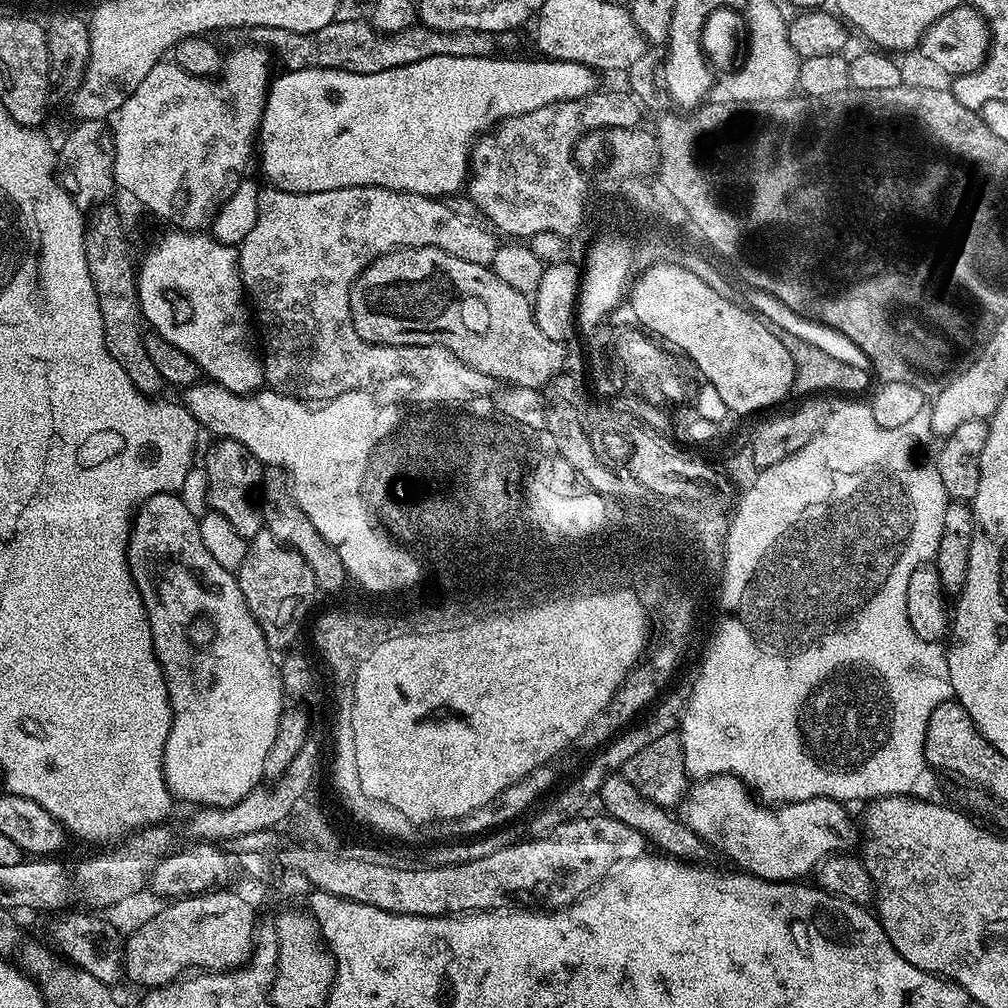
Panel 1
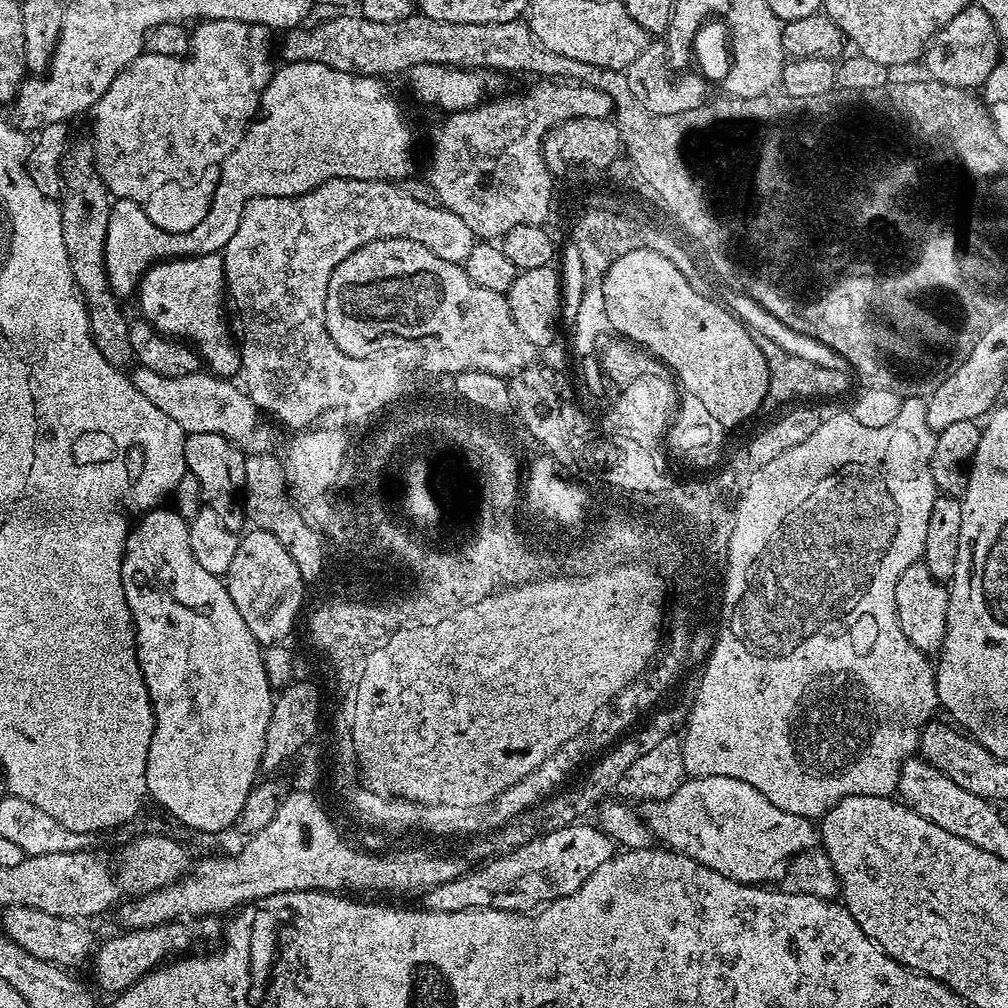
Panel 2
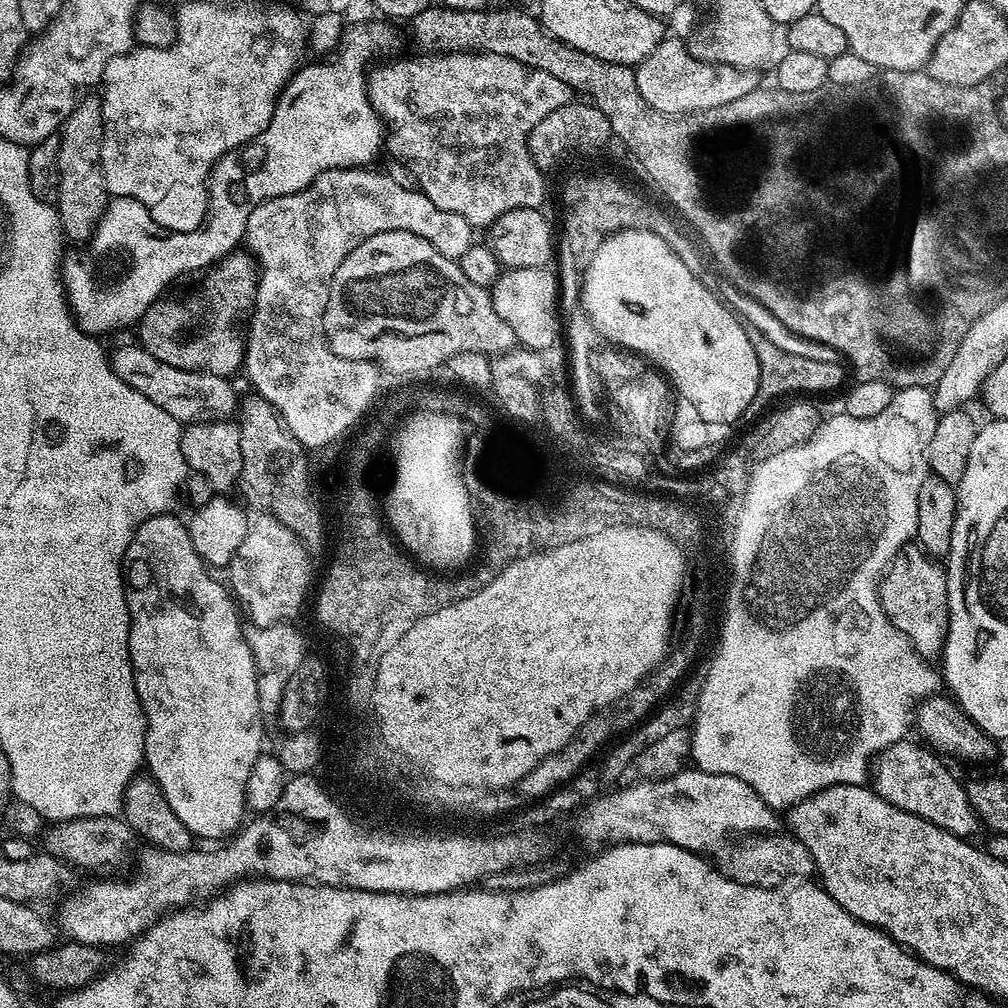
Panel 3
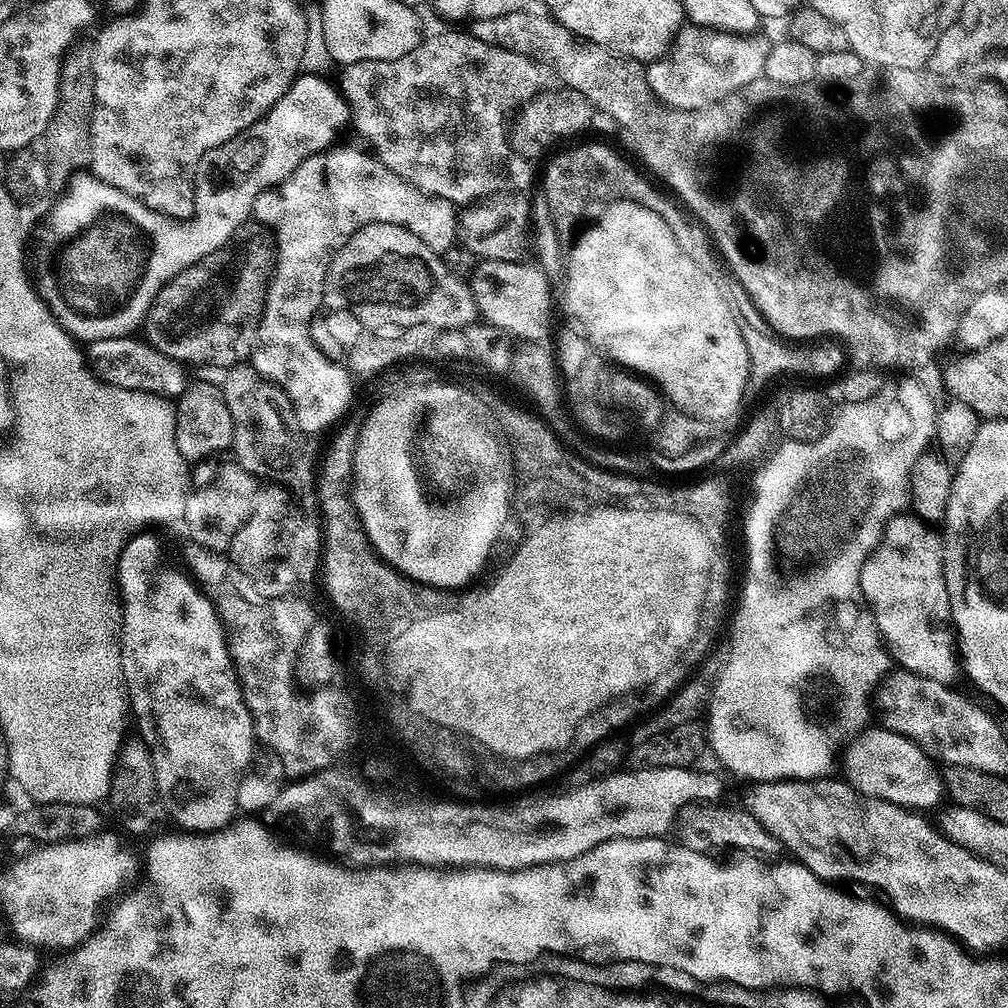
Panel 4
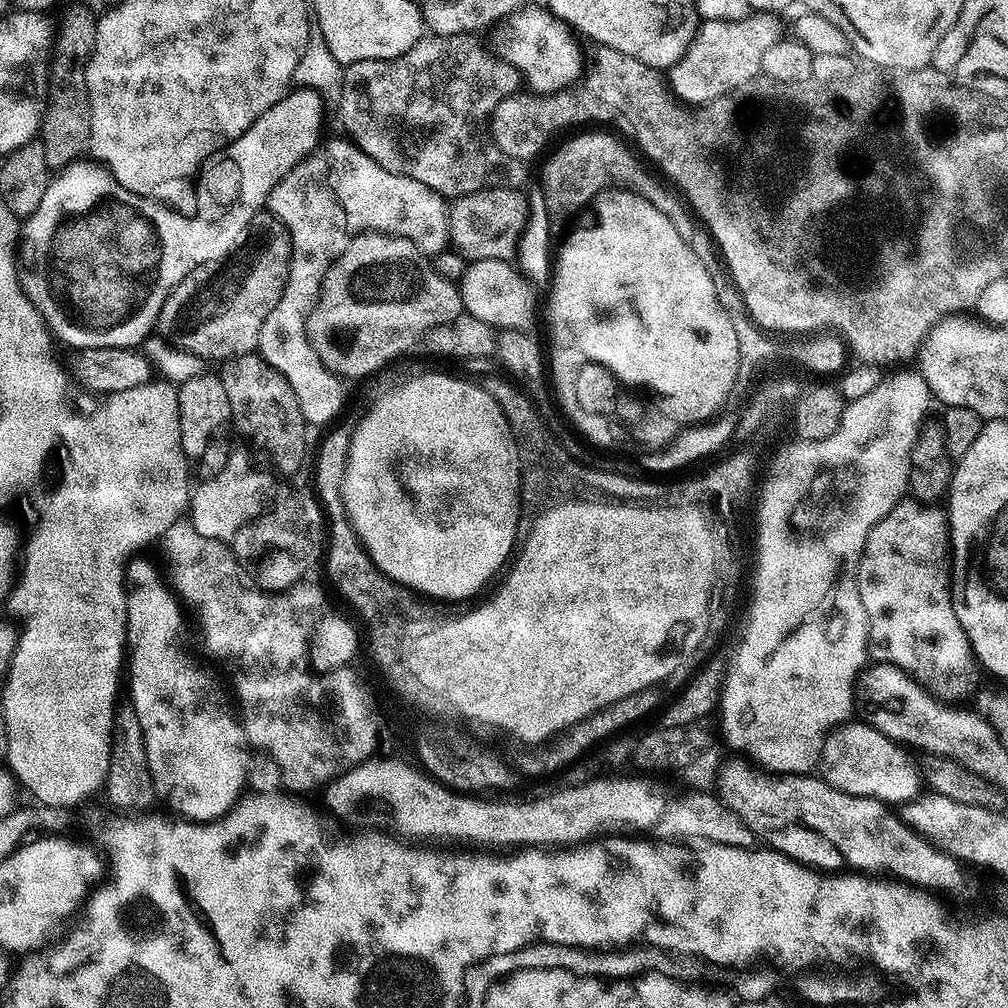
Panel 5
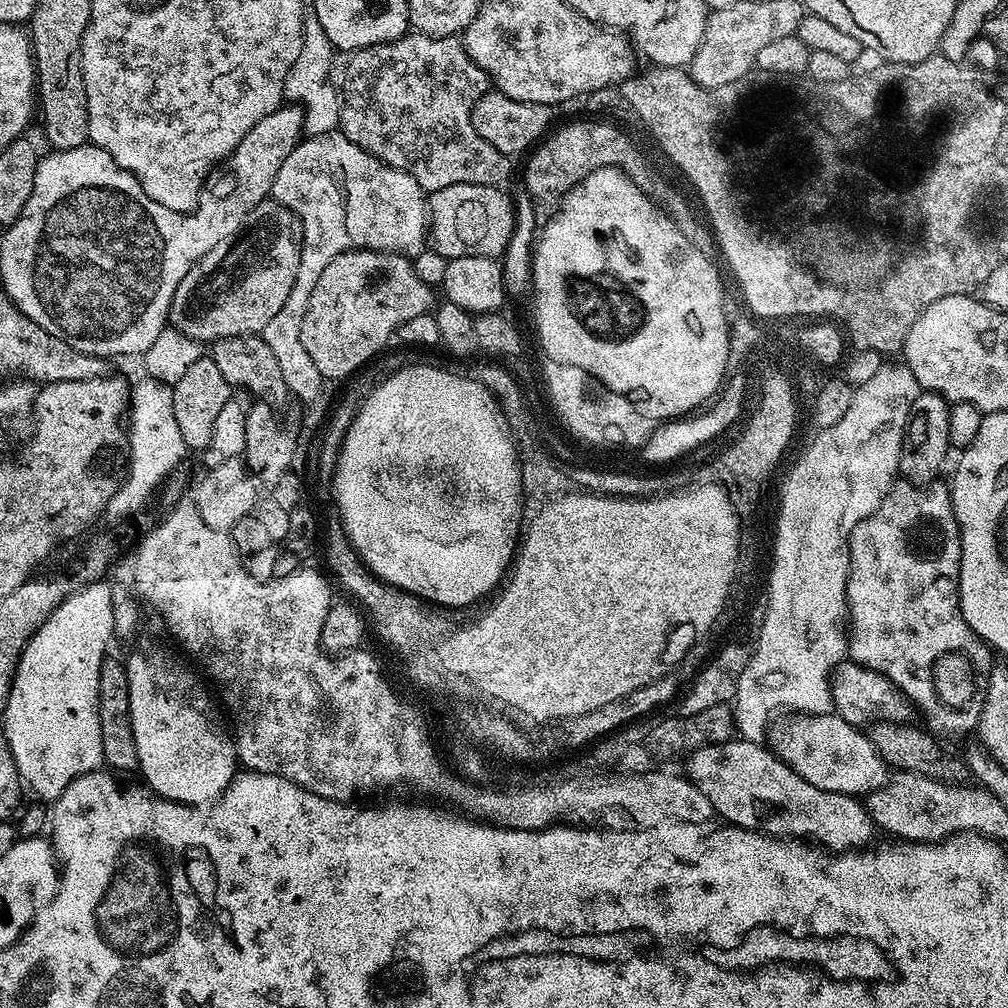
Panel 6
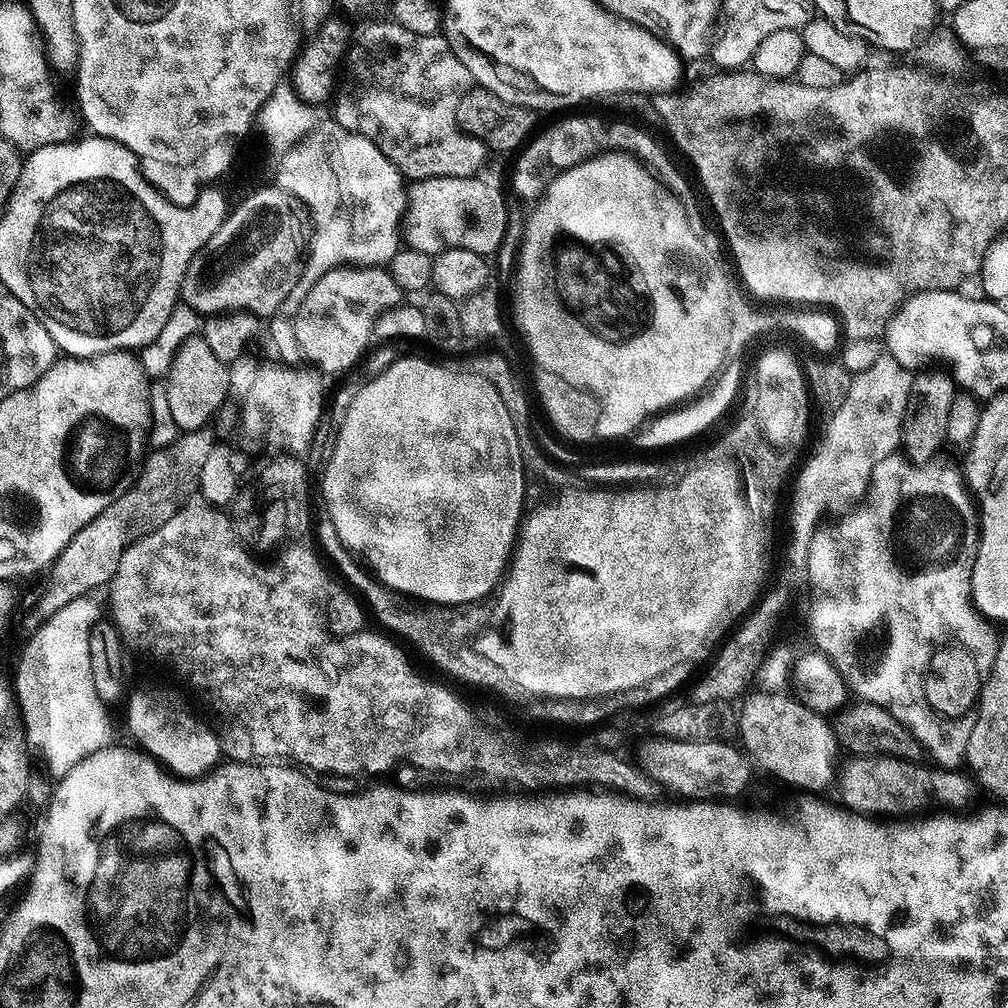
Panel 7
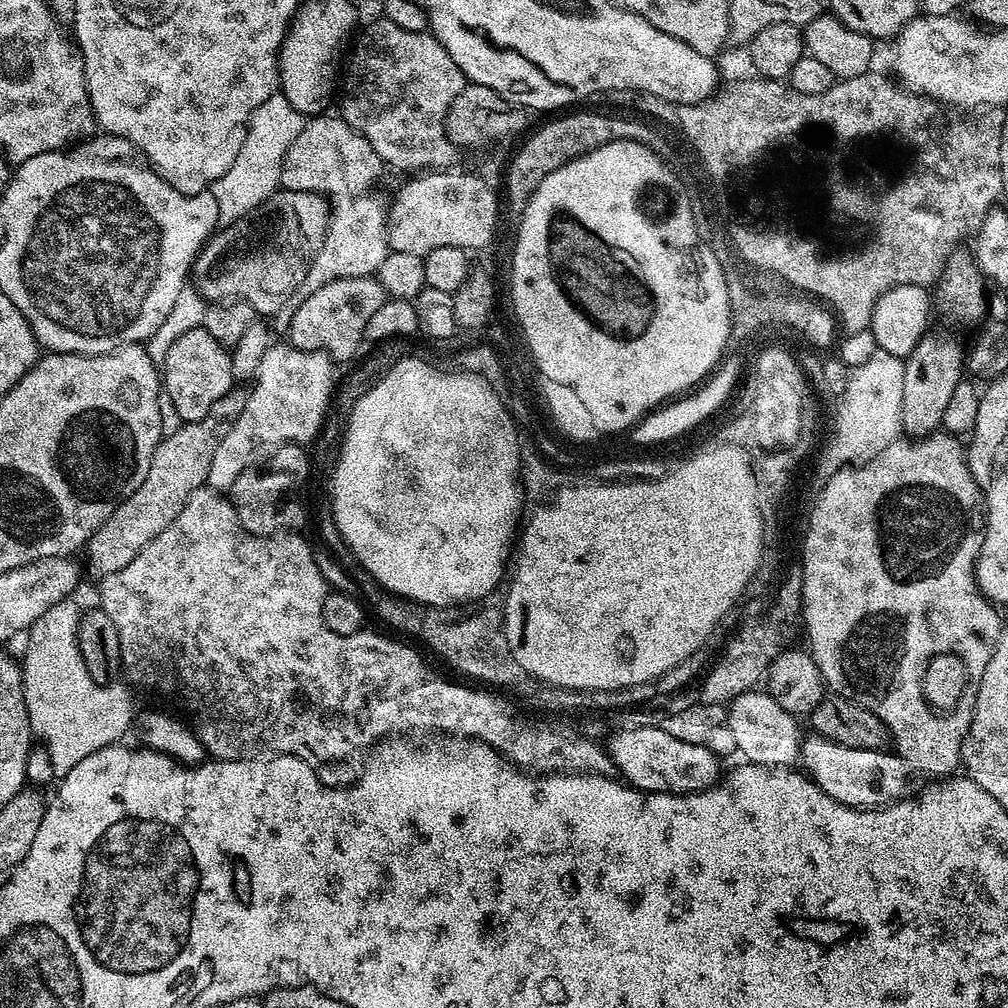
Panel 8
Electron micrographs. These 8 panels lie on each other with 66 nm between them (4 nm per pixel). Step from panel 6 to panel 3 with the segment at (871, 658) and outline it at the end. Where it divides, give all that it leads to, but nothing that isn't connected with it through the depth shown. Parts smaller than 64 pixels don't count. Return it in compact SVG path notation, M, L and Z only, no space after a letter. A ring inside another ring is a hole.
M919 547L901 551L880 581L880 601L890 622L925 658L939 657L948 636L948 573Z

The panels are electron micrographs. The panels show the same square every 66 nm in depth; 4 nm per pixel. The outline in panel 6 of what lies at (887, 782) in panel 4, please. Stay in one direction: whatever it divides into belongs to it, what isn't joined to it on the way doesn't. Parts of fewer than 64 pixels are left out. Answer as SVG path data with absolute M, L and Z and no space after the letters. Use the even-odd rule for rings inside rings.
M796 714L791 718L777 719L771 725L770 748L798 775L806 778L810 786L818 786L818 790L859 797L885 784L890 775L889 765L878 754L872 744L871 735L864 733L863 736L860 732L863 731L857 725L846 722L838 714Z

